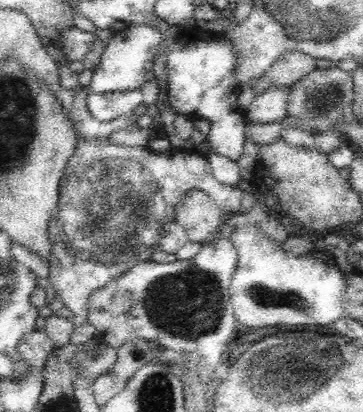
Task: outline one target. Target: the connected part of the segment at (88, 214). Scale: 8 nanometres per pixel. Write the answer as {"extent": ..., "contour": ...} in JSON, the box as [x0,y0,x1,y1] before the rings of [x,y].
{"extent":[47,135,241,327],"contour":[[[78,135],[76,148],[68,159],[61,180],[56,211],[48,226],[52,256],[48,258],[47,276],[56,296],[62,298],[65,308],[74,312],[71,320],[75,327],[84,325],[88,320],[87,304],[92,291],[107,282],[115,282],[135,264],[152,260],[161,238],[175,221],[175,206],[188,191],[194,189],[210,195],[221,214],[241,211],[240,188],[216,180],[206,156],[195,149],[172,146],[166,152],[154,152],[148,146],[120,146],[109,138],[87,140]]]}

